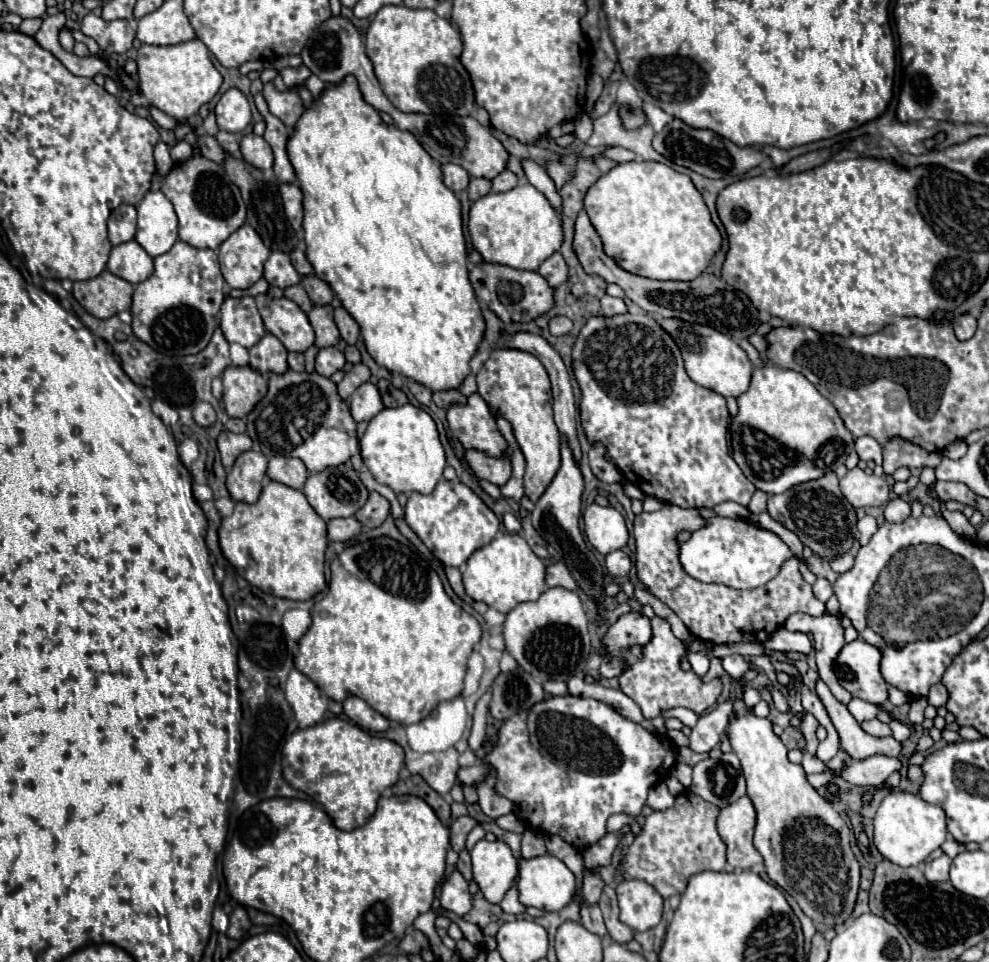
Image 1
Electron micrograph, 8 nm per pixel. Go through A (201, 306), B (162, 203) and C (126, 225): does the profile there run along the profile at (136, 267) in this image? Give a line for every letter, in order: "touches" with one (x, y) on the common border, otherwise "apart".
A: touches (149, 275)
B: touches (144, 248)
C: touches (123, 243)

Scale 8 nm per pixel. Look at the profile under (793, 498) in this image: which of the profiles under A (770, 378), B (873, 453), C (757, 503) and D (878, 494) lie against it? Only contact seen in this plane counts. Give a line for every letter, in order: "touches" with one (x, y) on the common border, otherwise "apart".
A: touches (801, 483)
B: apart
C: touches (767, 502)
D: touches (844, 496)

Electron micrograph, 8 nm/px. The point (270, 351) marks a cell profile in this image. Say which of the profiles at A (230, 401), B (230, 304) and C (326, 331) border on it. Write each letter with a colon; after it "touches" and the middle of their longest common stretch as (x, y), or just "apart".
A: touches (257, 370)
B: touches (257, 341)
C: apart

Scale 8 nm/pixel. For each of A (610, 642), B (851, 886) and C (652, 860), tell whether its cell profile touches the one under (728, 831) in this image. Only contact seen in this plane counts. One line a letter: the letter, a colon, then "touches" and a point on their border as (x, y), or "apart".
A: apart
B: touches (754, 827)
C: touches (721, 838)

